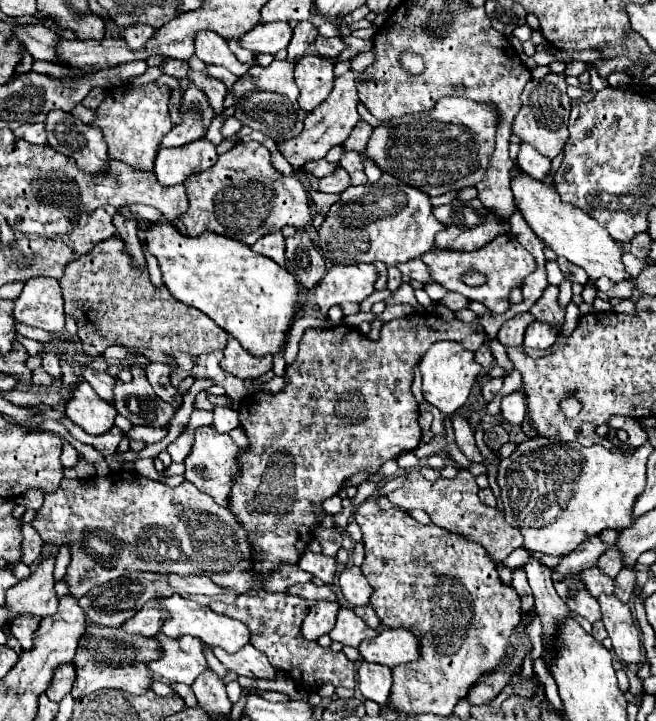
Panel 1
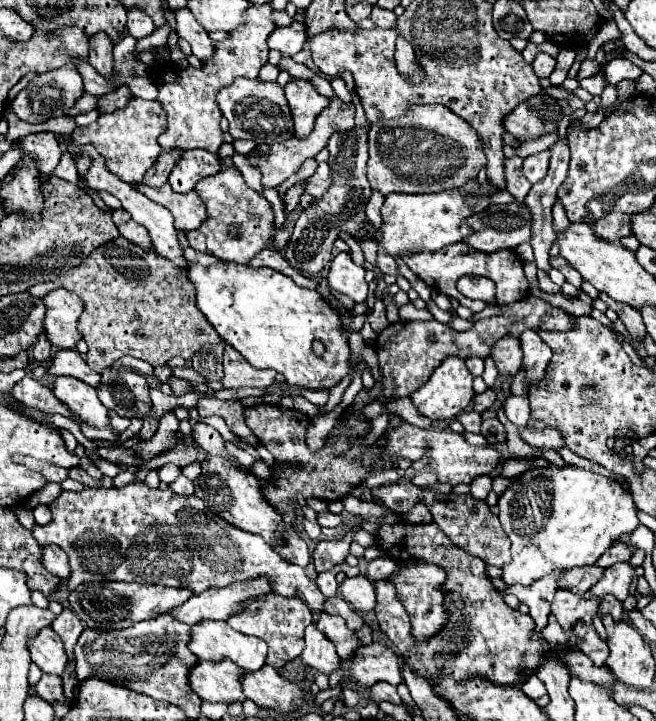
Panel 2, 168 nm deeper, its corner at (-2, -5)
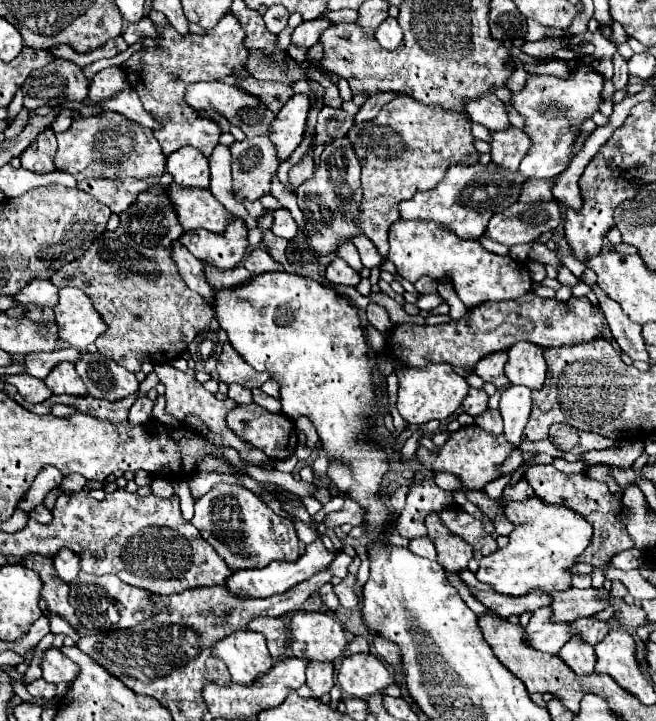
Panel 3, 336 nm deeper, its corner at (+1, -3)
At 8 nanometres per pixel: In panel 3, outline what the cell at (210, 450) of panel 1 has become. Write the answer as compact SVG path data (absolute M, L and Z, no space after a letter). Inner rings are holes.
M230 483L214 485L206 495L196 499L194 509L196 509L192 517L194 527L226 559L230 569L254 569L254 567L264 567L272 561L296 561L300 557L300 539L294 529L294 523L276 515L258 495L240 485L230 485Z

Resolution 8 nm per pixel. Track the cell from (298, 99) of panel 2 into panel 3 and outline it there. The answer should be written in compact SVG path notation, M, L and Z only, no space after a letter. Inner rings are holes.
M296 95L278 111L274 125L270 127L270 141L276 145L278 157L284 161L298 147L304 133L304 123L310 111L310 97Z

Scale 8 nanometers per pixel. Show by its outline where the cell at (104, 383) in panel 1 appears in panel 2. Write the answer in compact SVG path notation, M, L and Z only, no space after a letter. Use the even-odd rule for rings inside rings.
M73 349L57 351L47 367L47 373L49 375L71 375L71 377L85 381L91 387L97 387L97 383L99 383L99 373L91 371L87 361Z

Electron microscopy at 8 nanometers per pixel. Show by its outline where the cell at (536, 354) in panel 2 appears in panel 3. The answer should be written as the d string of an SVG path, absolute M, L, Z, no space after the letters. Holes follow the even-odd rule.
M522 341L510 347L508 363L506 363L506 377L510 379L510 383L524 385L530 389L542 389L546 371L548 367L542 349L538 349L538 345L530 345L528 341Z

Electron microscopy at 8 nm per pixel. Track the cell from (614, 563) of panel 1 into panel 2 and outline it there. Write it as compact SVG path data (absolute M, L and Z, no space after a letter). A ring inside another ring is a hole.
M597 565L579 567L579 569L563 573L561 579L557 581L557 587L573 591L573 593L585 593L597 583L597 579L601 579L601 575L603 575L603 569Z

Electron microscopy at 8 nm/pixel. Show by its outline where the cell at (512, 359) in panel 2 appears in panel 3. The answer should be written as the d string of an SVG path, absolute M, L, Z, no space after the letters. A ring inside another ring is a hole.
M502 351L502 353L490 353L490 357L484 357L482 361L478 361L478 365L476 365L474 371L476 371L476 375L480 375L488 383L494 383L498 387L508 385L510 381L504 375L506 359L508 359L506 351Z

